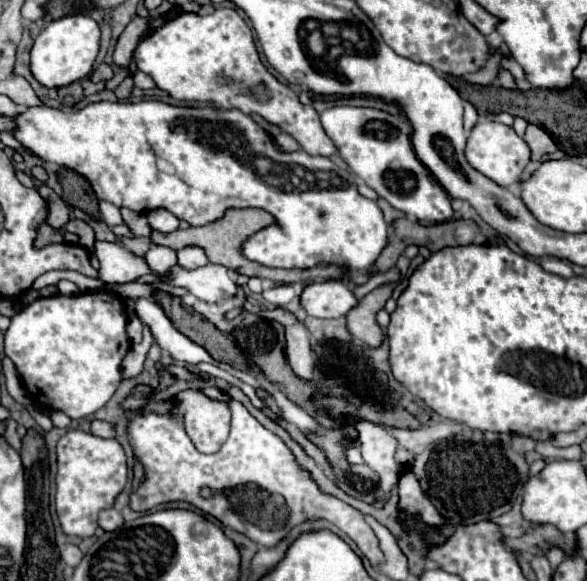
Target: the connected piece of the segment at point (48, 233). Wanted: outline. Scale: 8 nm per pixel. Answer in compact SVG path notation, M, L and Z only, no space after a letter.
M43 222L43 224L37 228L37 238L35 238L35 244L33 244L33 246L35 246L35 248L43 248L43 246L47 246L47 244L57 244L57 242L63 242L63 234Z

